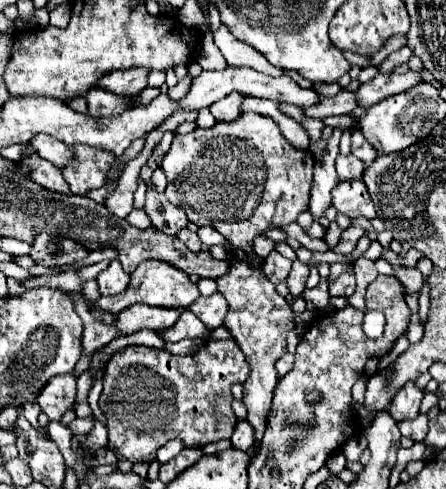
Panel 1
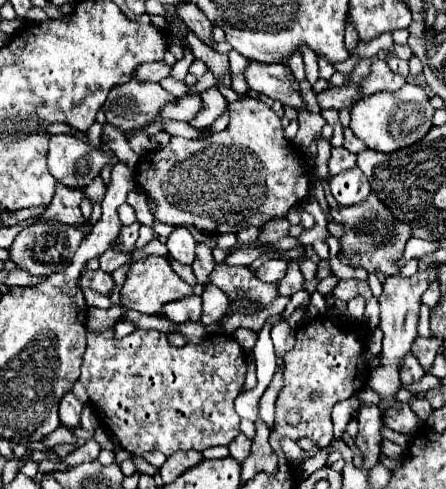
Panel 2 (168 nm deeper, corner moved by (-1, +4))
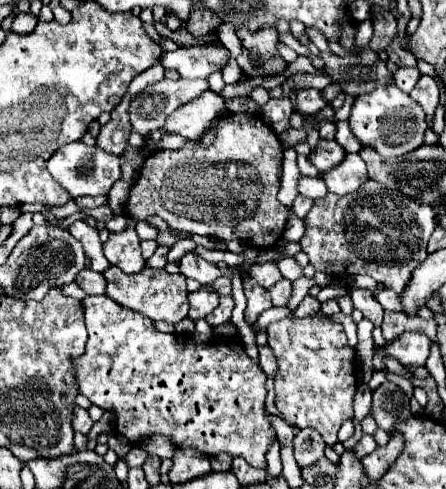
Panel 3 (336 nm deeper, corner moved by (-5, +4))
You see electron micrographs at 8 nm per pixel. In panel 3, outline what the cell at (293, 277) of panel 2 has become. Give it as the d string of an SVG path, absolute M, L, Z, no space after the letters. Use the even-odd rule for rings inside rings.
M284 278L278 284L274 284L274 288L270 288L268 292L272 296L272 304L274 306L284 306L290 300L290 296L292 296L292 282Z

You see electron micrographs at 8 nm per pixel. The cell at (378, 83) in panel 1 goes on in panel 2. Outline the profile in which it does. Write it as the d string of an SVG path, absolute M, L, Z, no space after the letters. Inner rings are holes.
M350 84L350 86L328 86L326 90L322 90L318 94L318 104L320 108L334 108L334 110L342 110L342 108L352 108L354 106L354 98L358 94L358 84Z

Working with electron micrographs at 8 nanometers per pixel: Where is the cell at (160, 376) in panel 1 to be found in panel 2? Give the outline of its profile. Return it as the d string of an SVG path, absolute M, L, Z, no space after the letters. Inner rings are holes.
M106 328L102 332L90 330L86 338L88 348L82 362L80 382L86 388L90 404L98 412L102 424L112 430L120 446L132 456L140 456L150 450L170 456L194 446L228 446L240 434L240 418L234 410L234 400L244 390L246 356L232 336L216 334L204 338L200 344L186 344L182 348L172 346L166 334L156 330L136 330L130 336L114 338L114 330Z

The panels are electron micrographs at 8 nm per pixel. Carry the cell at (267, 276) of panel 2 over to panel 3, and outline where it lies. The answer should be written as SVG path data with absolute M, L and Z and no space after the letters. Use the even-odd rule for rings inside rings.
M266 262L266 264L258 264L250 270L250 276L262 286L262 288L270 288L274 286L278 280L282 280L282 272L278 272L278 264L276 262Z

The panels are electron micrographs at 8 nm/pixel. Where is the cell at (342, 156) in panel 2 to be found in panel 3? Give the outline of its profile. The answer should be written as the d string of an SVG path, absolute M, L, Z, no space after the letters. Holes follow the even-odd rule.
M320 140L316 154L310 154L308 160L320 170L320 172L328 172L330 168L338 166L344 160L346 152L338 142L330 142L330 140Z

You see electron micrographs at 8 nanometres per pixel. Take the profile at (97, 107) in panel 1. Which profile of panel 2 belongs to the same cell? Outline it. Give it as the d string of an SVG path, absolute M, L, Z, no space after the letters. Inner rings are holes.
M130 80L128 84L112 88L102 110L106 112L110 124L130 132L148 126L170 102L176 102L174 96L158 82Z

